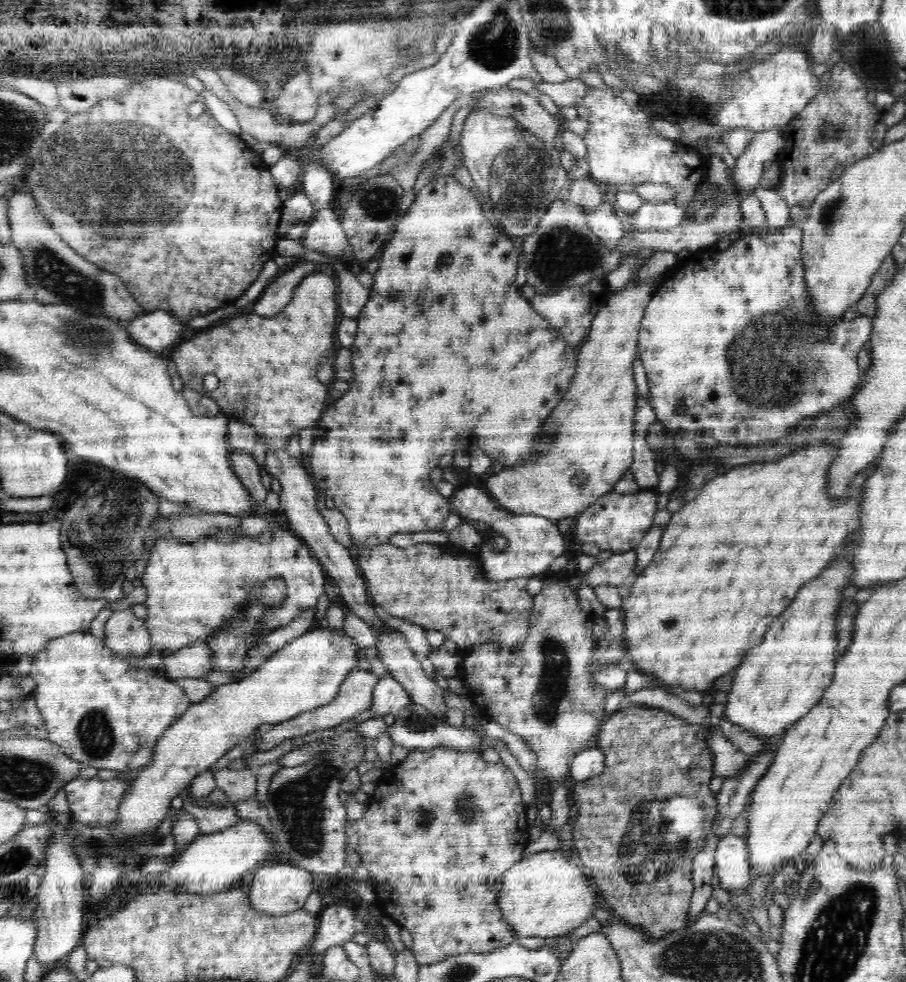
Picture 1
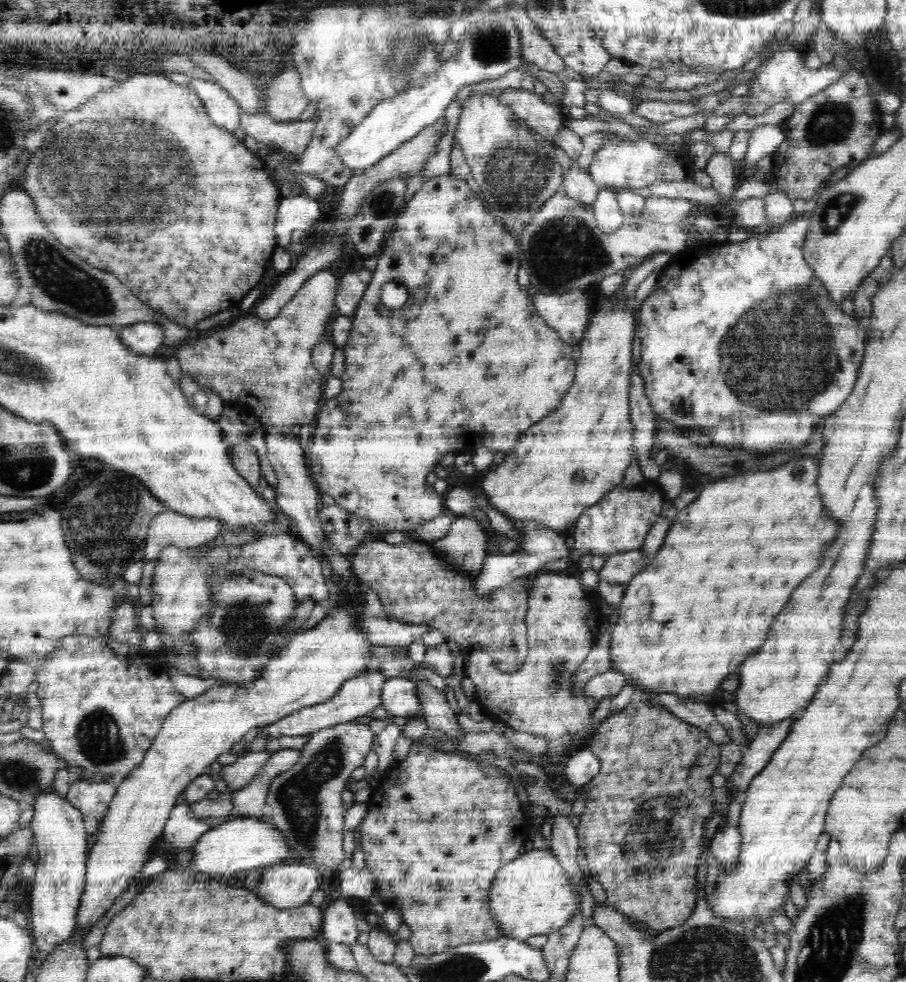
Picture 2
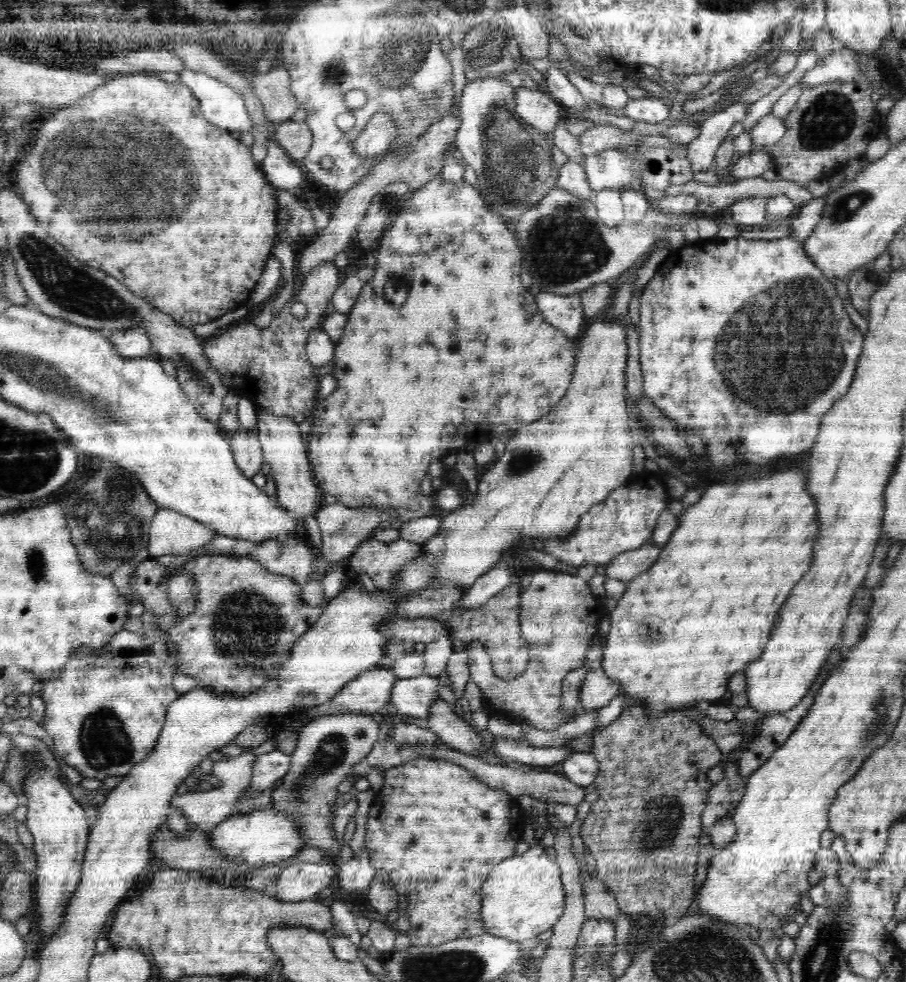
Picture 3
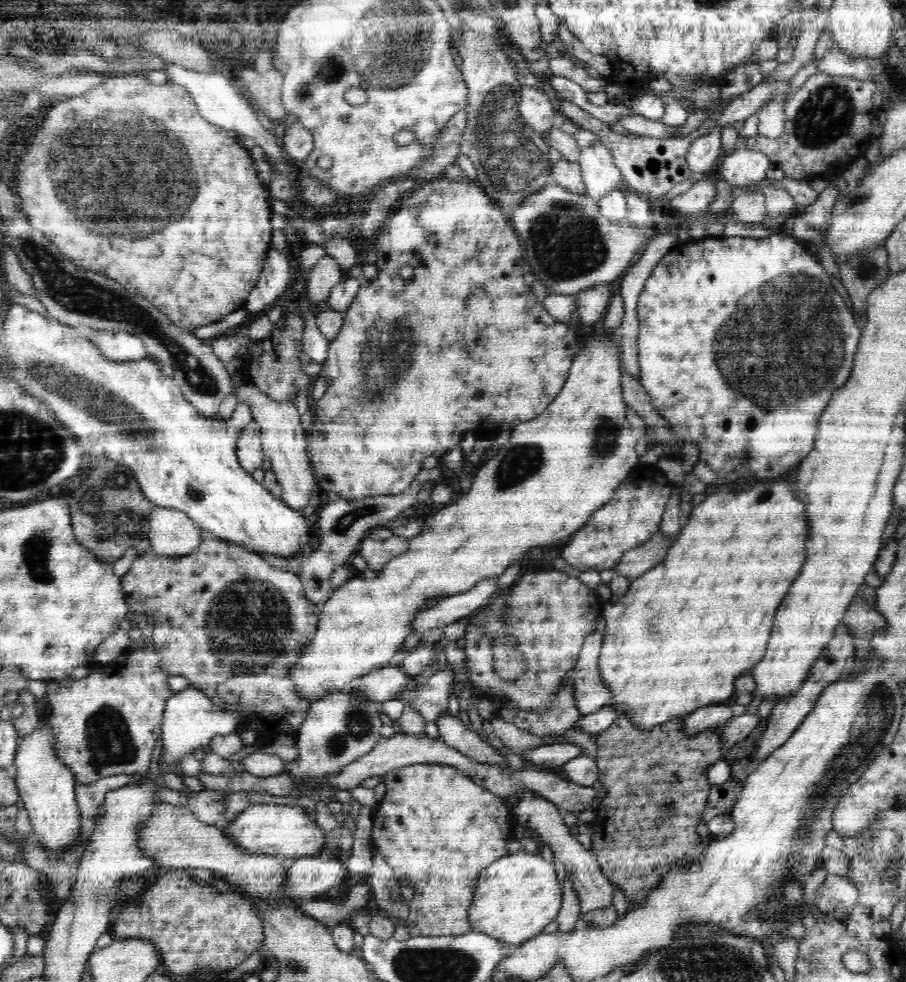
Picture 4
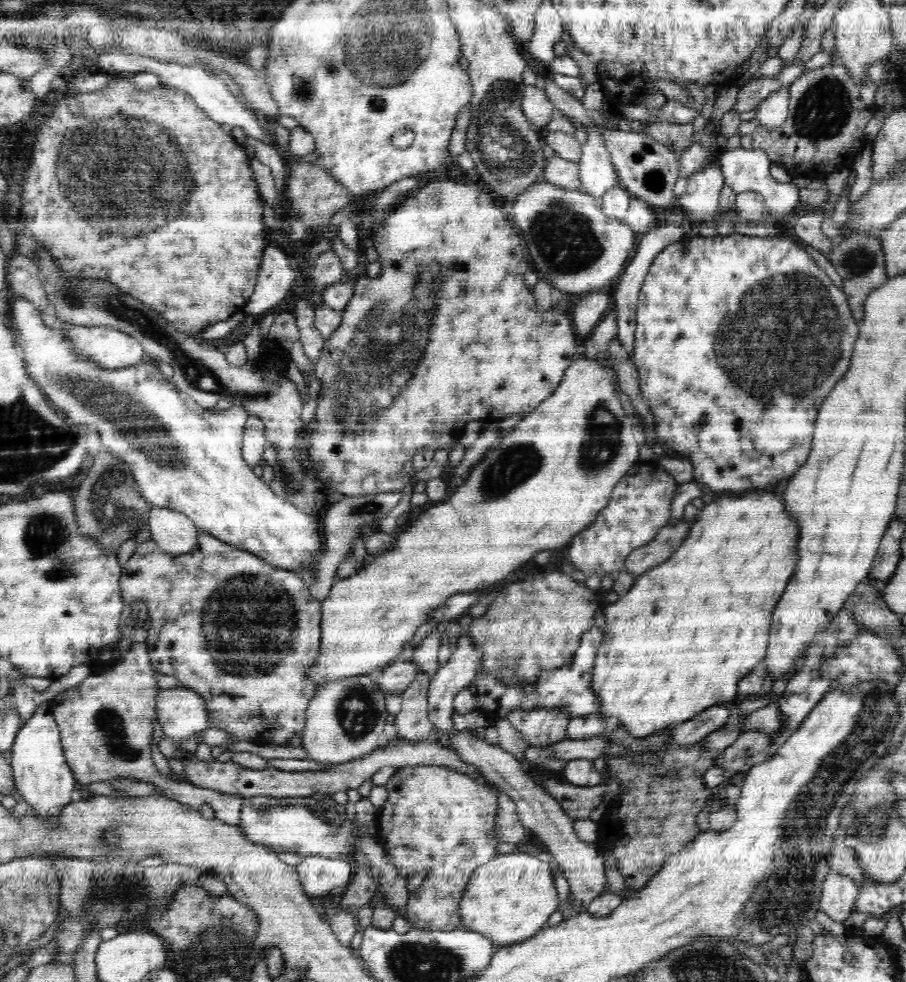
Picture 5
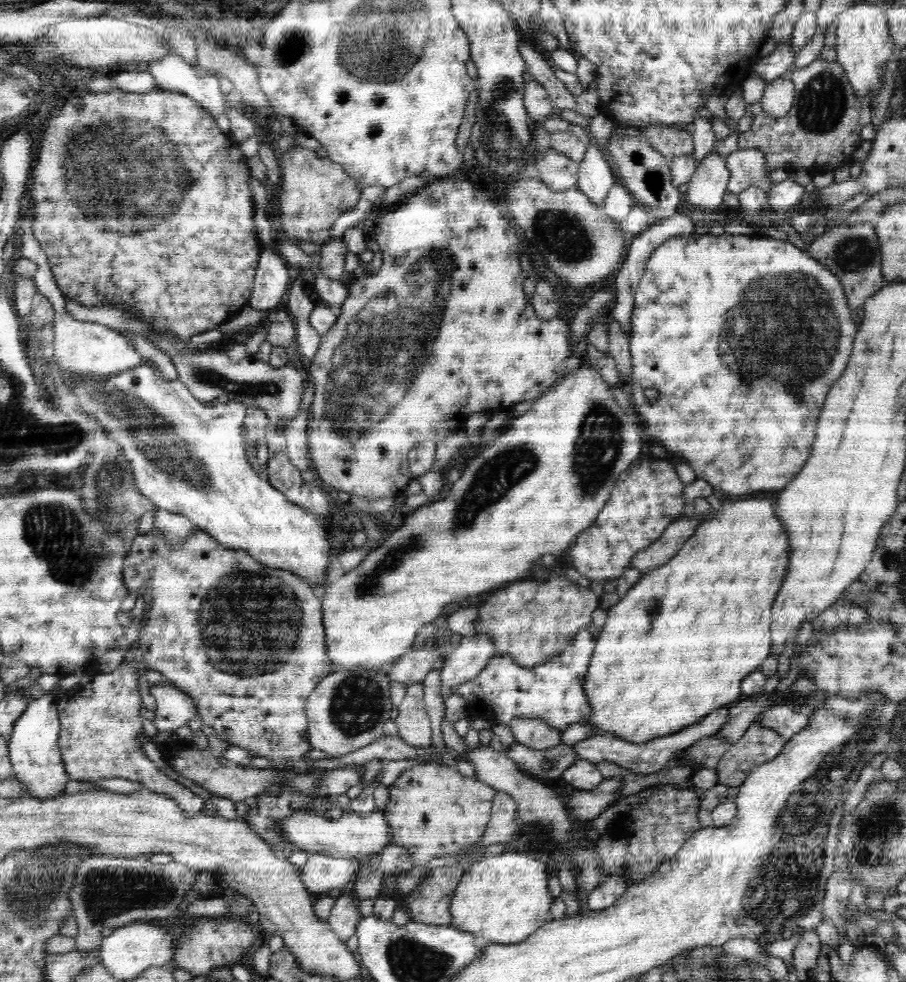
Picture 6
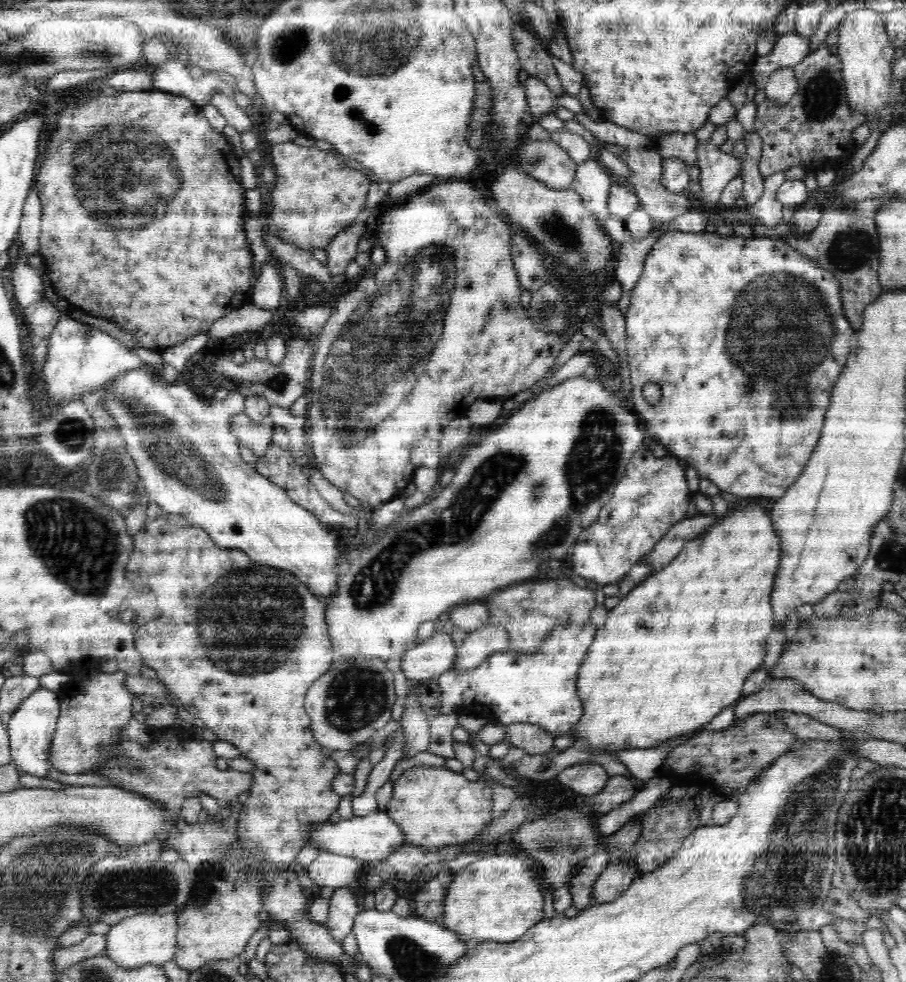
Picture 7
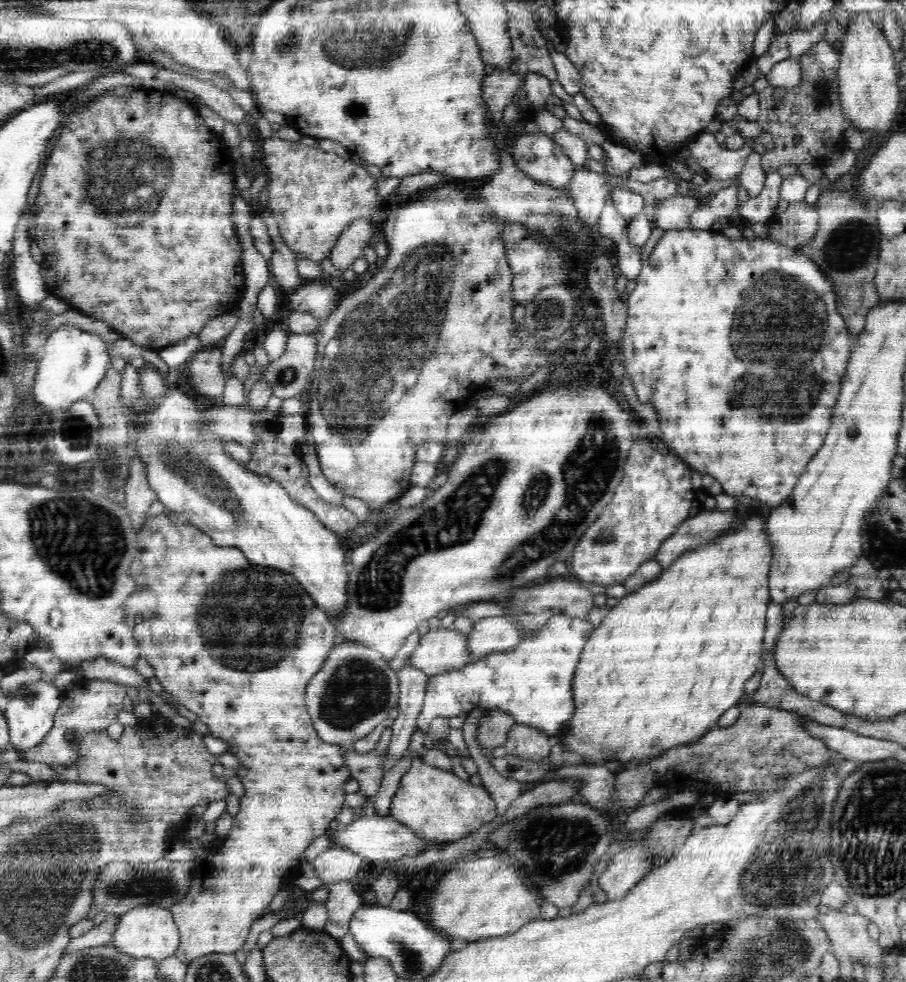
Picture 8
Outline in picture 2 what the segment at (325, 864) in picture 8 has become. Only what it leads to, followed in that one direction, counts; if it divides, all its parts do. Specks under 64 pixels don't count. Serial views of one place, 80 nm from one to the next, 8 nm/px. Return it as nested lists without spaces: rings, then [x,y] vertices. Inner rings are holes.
[[[287,861],[265,867],[254,889],[260,900],[274,908],[300,906],[300,904],[309,902],[312,892],[318,889],[321,882],[320,873],[323,871],[324,869],[315,868],[315,866],[309,866],[308,864]]]

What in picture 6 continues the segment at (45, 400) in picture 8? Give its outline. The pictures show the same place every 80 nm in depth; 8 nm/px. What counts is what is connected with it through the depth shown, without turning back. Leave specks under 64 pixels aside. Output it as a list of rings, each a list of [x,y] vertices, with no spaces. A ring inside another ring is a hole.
[[[30,203],[27,212],[21,214],[19,223],[23,230],[23,234],[21,235],[23,242],[21,256],[29,258],[32,262],[36,262],[35,288],[48,298],[55,310],[55,319],[52,322],[54,326],[54,340],[52,344],[54,349],[54,365],[60,371],[60,378],[73,379],[78,375],[112,376],[146,362],[138,350],[136,350],[136,347],[122,333],[118,333],[116,330],[107,328],[107,326],[102,324],[76,320],[66,312],[66,297],[56,284],[50,263],[47,261],[46,252],[42,250],[40,243],[33,235],[34,213],[35,210]]]

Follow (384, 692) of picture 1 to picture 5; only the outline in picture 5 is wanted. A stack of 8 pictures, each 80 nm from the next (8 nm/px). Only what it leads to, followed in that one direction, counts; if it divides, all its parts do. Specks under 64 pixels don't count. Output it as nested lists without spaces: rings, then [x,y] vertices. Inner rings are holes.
[[[468,636],[458,638],[456,650],[451,654],[446,664],[440,665],[436,670],[436,674],[431,678],[429,689],[427,692],[427,707],[430,722],[436,729],[444,731],[449,738],[454,736],[454,728],[452,723],[452,701],[457,692],[468,687],[476,678],[477,670],[480,668],[483,652],[479,648],[472,646]]]

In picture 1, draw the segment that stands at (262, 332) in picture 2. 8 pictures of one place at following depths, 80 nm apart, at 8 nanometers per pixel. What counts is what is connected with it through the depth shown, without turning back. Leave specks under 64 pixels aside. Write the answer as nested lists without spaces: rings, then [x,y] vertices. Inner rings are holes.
[[[312,272],[297,284],[290,302],[279,315],[264,318],[251,311],[243,312],[182,343],[170,358],[175,362],[185,388],[215,400],[222,415],[252,426],[267,449],[288,447],[296,432],[316,426],[330,402],[330,388],[322,384],[317,372],[322,358],[334,359],[338,351],[336,316],[338,302],[334,280],[325,273]],[[206,374],[214,374],[218,378],[218,387],[213,391],[207,391],[202,385]]]

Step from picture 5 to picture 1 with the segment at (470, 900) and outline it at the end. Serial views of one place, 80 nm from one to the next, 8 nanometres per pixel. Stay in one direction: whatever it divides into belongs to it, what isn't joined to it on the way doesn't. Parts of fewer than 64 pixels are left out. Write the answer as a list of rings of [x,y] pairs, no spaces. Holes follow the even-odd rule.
[[[544,850],[530,856],[523,857],[513,864],[500,881],[498,892],[498,907],[502,917],[510,923],[517,937],[543,937],[544,939],[558,937],[570,933],[582,926],[586,918],[590,918],[596,904],[600,901],[597,888],[592,884],[587,870],[576,859],[570,861],[562,851]]]

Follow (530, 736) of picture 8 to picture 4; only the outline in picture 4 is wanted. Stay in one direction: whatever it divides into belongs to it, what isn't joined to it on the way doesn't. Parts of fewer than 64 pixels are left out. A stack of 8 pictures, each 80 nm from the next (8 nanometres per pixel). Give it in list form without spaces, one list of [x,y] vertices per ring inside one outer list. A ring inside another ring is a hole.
[[[568,679],[562,686],[550,708],[544,714],[534,714],[527,710],[518,710],[510,704],[498,709],[498,716],[504,720],[519,726],[535,736],[559,736],[574,728],[574,723],[583,714],[576,709],[574,701],[574,687],[572,681]]]

